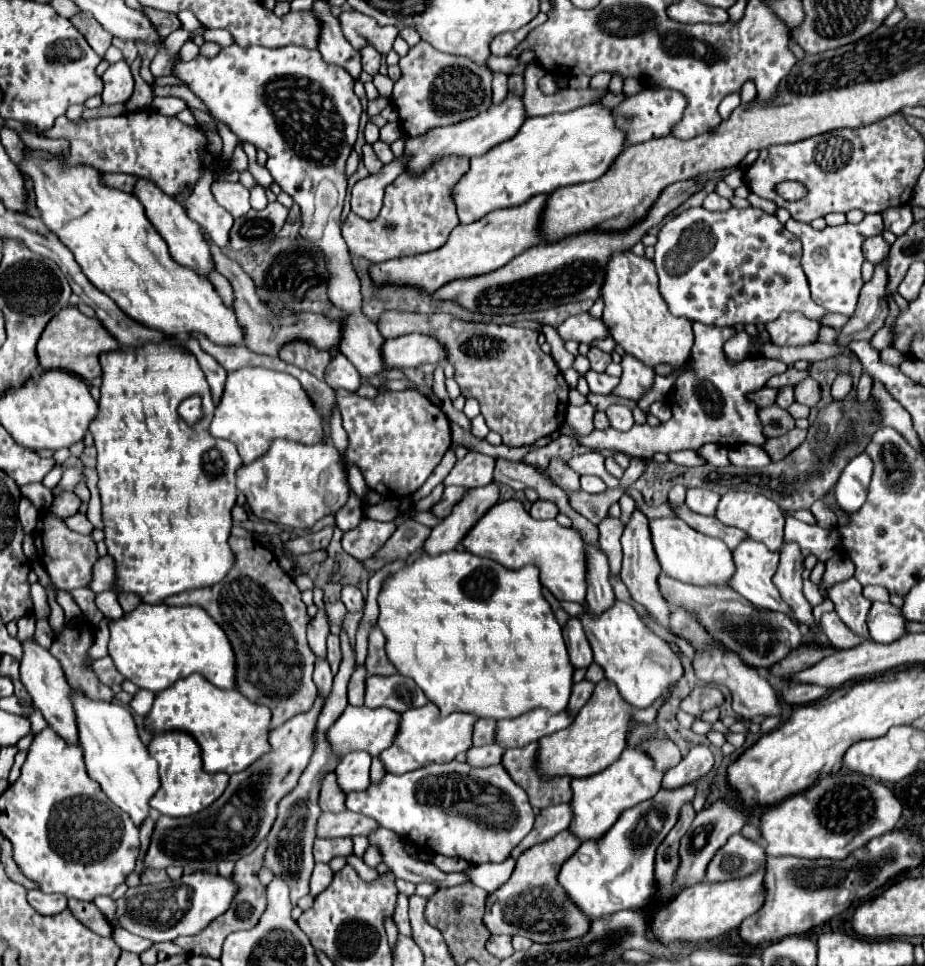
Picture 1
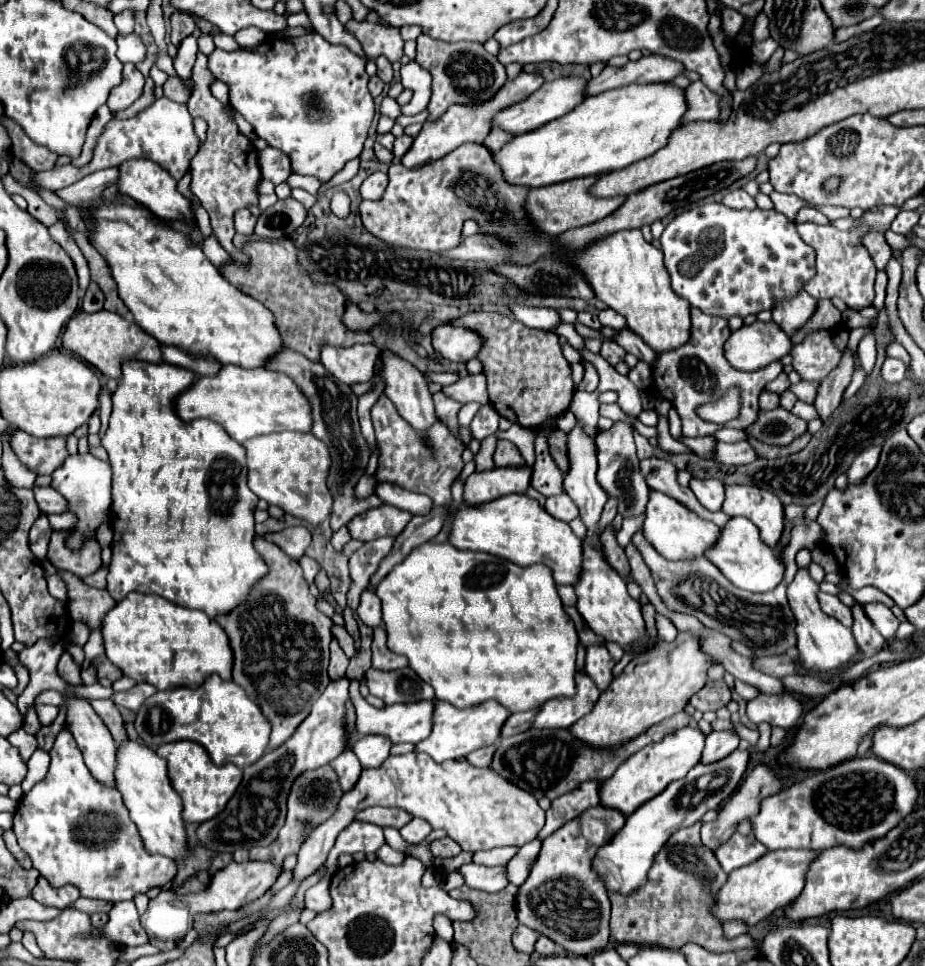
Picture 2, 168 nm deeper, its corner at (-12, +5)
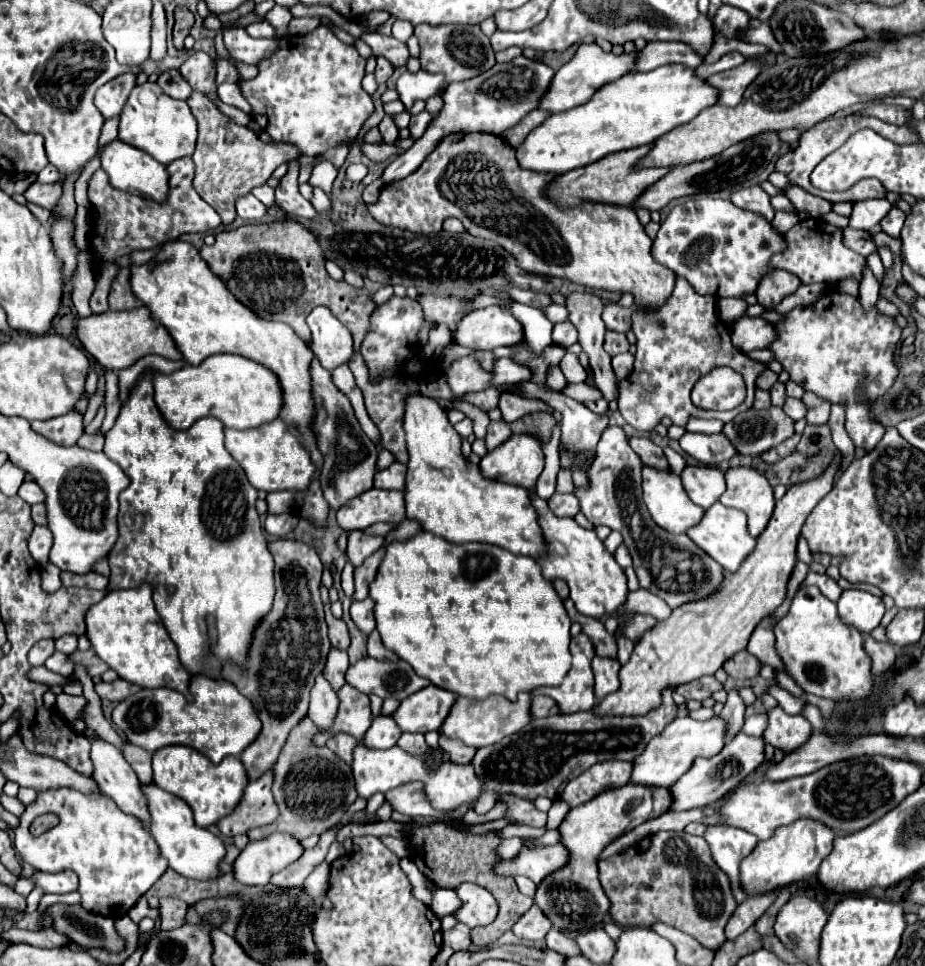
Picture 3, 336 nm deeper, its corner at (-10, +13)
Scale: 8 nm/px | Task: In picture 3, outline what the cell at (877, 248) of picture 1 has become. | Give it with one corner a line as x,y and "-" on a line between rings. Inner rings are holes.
845,228
843,230
843,238
845,238
845,246
849,246
853,252
857,252
861,256
869,256
871,252
877,250
877,246
871,242
869,232
865,232
865,230

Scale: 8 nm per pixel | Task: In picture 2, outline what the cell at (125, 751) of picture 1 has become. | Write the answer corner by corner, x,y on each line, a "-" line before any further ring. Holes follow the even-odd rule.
123,740
123,746
117,746
117,766
115,782
117,790
123,796
123,802
131,814
131,820
139,826
139,834
145,842
145,848
151,854
163,854
167,858
179,860
185,856
185,826
181,818
181,798
169,782
167,760
159,758
155,750
145,744

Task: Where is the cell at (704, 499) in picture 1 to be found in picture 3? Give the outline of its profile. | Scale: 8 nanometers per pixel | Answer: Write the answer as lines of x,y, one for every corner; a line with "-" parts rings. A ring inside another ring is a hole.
685,466
681,480
687,496
705,510
725,492
723,472
713,466

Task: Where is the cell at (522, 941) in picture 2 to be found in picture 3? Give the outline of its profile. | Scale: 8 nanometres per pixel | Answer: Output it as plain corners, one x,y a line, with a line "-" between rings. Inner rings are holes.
533,904
521,918
519,922
513,926
513,932
521,938
521,940
543,940
545,934
551,930
551,922
549,918
545,918
543,910

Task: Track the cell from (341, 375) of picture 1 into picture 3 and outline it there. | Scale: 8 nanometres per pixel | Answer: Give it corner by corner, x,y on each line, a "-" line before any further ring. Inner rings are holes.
317,306
307,316
307,324
311,328
309,348
325,370
335,370
349,362
353,354
351,334
325,306

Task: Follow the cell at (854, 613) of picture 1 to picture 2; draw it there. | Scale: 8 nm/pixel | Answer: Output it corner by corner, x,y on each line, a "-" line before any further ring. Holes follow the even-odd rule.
859,602
853,604
851,612
853,612
853,620
855,620
853,634
857,640
857,646
863,650
865,656
877,654
885,646
885,638
875,630
875,626
871,626
871,620
867,620
867,616
863,614
863,606

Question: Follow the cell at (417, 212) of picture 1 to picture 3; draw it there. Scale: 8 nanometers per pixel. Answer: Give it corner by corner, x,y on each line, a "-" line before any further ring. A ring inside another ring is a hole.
473,132
449,134
425,158
417,172
387,184
381,190
377,204
369,206
369,212
381,224
397,226
415,234
437,234
443,220
455,216
463,222
469,234
497,242
501,248
509,250
523,270
567,278
591,290
603,288
609,292
631,292
635,294
635,304
641,306
665,304
673,292
673,270
661,266
651,256
653,240
645,234
635,210
625,206
589,206
587,202
581,202
581,206
573,208
561,208
545,198
545,186
549,186
555,176
557,174
541,174
521,168
515,156
515,148
509,146
501,136

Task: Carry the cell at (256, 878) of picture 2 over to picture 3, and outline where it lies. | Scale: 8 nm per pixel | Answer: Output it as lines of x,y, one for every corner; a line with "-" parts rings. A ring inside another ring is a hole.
273,832
269,838
249,842
235,860
235,878
247,886
265,886
273,874
287,868
303,854
303,846
291,834

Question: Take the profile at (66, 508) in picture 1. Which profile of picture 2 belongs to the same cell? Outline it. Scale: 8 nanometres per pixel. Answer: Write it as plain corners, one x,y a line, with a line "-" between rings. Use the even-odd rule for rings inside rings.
35,488
35,500
39,504
39,510
45,514
59,514
59,512
67,512
67,500
55,490
55,488

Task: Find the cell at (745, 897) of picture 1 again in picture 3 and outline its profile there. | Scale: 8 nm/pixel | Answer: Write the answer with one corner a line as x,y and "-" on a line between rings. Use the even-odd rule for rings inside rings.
797,820
789,826
777,828
777,834
773,834
773,838
759,842
755,850
741,862
743,890
749,896
755,896
815,876
819,864
831,854
833,840
835,840
835,832
829,830
829,826
825,826
823,822

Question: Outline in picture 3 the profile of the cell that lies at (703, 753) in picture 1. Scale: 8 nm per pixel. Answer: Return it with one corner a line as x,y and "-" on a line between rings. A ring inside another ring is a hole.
737,688
729,690
727,692
727,702
723,704
723,710
721,710
721,718
729,722
729,734
727,734
727,740
731,740
743,726
743,718
745,718
745,702
743,698
739,696

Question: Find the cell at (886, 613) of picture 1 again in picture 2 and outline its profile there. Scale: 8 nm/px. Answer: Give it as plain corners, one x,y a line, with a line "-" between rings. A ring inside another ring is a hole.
865,604
865,614
867,618
873,622
873,626
883,634
885,640
891,640
899,628
899,620
895,618
895,614
891,612
891,608
887,608
885,604

